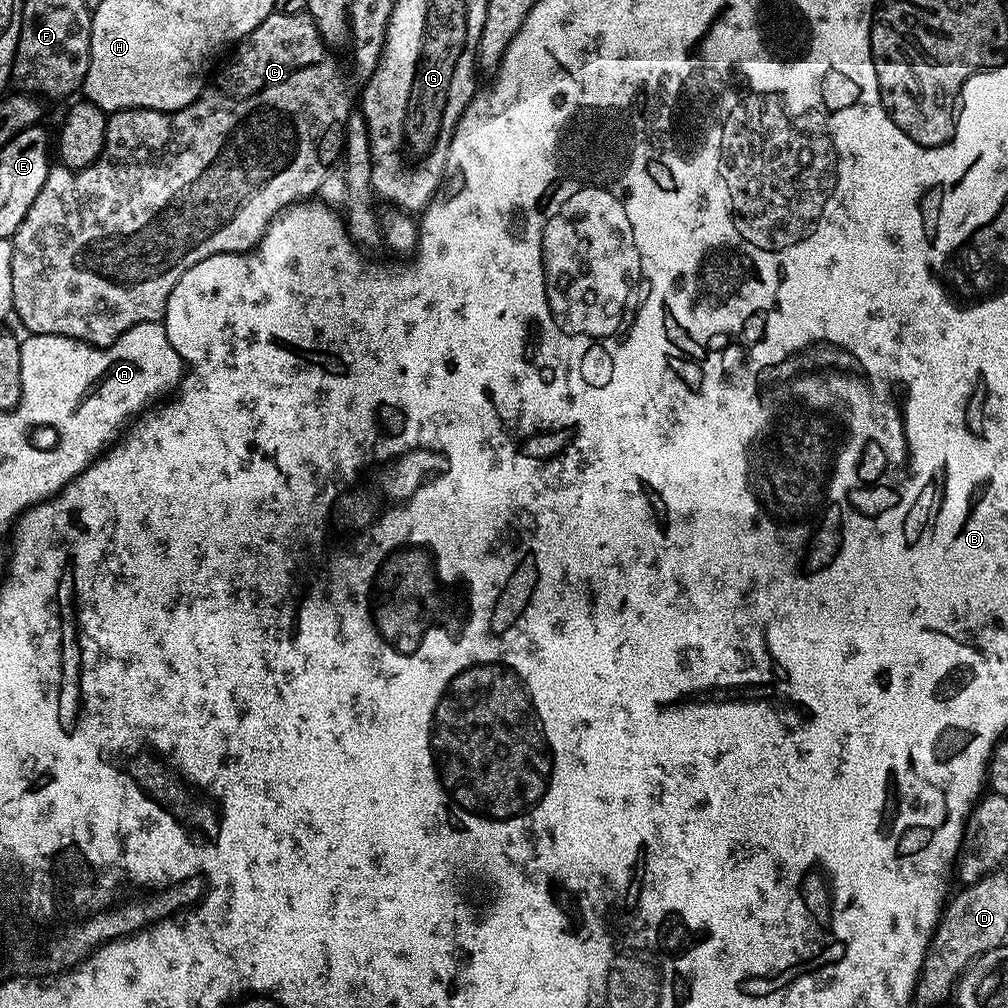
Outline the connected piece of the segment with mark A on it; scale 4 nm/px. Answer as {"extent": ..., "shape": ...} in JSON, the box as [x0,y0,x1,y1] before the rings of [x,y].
{"extent":[17,322,186,472],"shape":[[[160,322],[134,326],[108,348],[93,348],[81,340],[54,334],[29,335],[27,339],[20,350],[22,368],[40,368],[40,372],[22,372],[24,393],[17,407],[28,420],[24,424],[30,437],[28,444],[35,444],[40,456],[48,452],[48,464],[60,464],[60,472],[68,472],[68,468],[85,472],[93,460],[121,439],[124,424],[131,425],[149,406],[175,393],[186,375],[186,365]]]}

